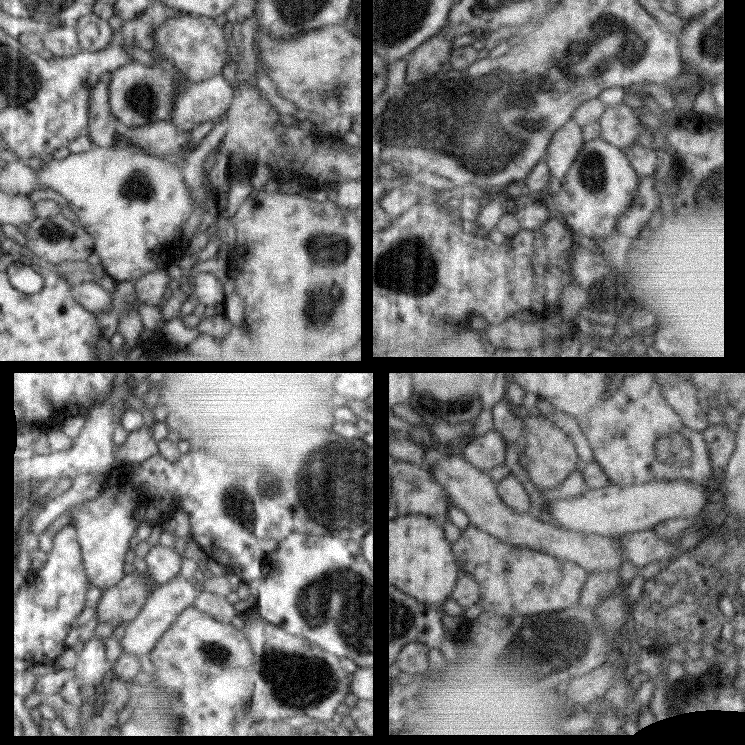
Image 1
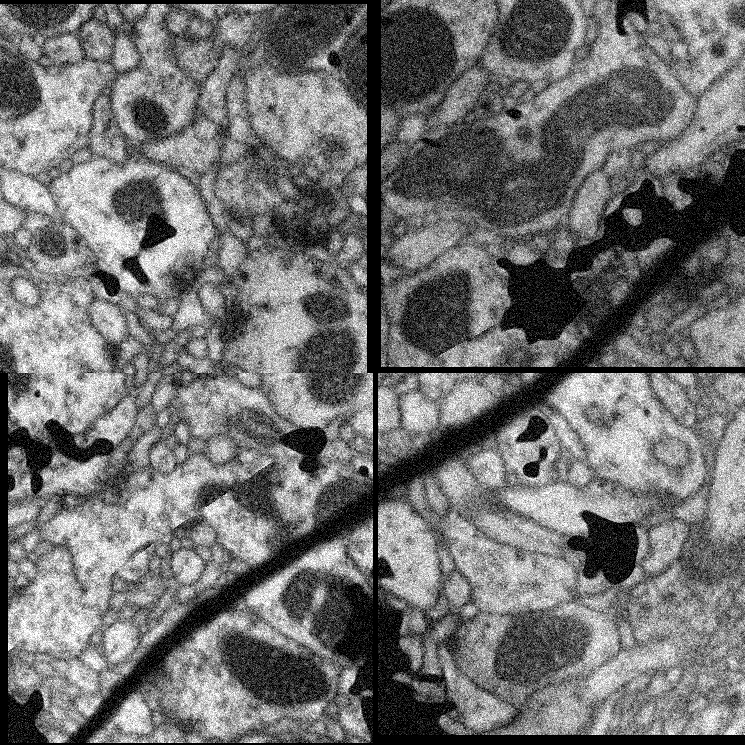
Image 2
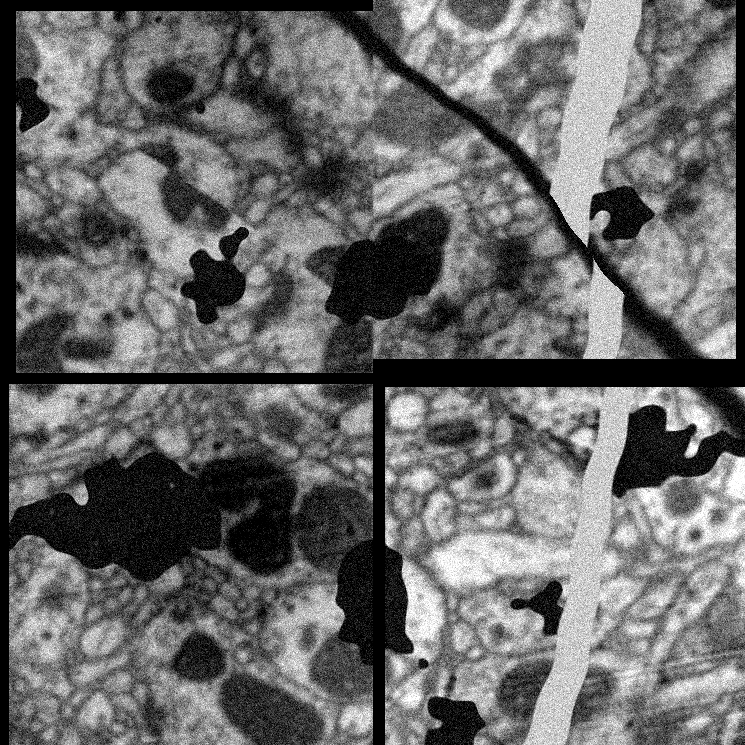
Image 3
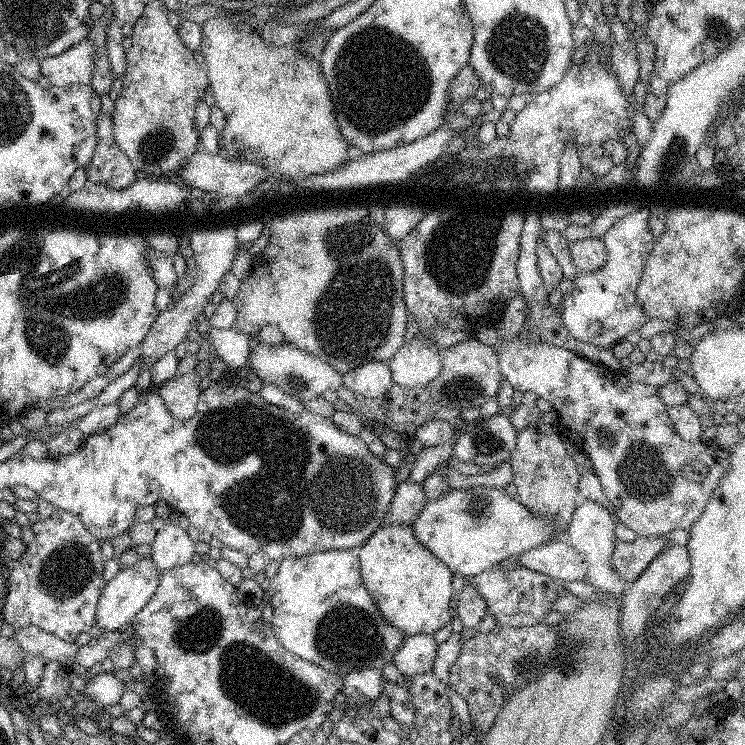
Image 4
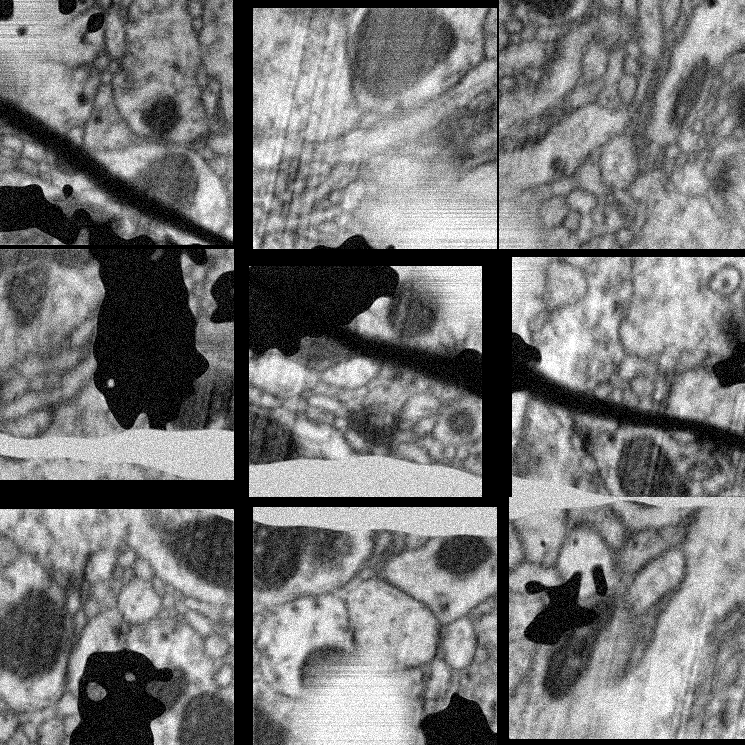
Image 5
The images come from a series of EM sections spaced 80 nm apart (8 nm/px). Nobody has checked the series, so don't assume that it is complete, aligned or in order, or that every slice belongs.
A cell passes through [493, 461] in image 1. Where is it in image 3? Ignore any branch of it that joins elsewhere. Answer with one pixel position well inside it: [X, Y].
[493, 479]

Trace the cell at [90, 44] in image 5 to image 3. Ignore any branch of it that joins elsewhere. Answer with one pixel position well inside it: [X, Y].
[76, 15]

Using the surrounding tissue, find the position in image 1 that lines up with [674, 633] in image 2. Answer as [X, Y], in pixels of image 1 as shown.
[677, 628]

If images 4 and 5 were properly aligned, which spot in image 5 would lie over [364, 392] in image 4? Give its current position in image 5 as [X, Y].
[339, 385]

